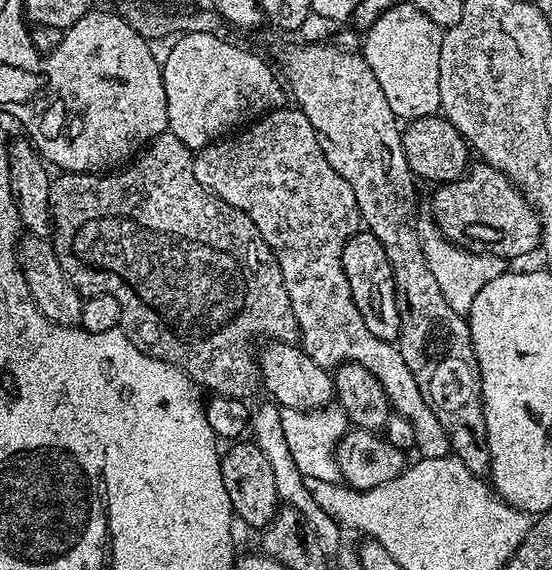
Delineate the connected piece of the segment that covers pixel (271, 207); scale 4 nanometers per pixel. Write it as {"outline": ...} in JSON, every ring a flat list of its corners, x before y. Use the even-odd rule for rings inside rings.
{"outline":[[295,107,273,109,235,135,213,141,195,154,194,175,202,187,238,207,238,211,246,211,254,219,254,227,262,231,262,239,266,239,278,267,282,267,290,307,294,307,294,319,298,319,300,328,299,344,306,355,329,371,348,361,370,371,382,383,389,406,414,427,415,452,430,459,449,456,446,431,442,431,434,411,426,407,426,399,422,399,422,391,418,391,399,348,378,339,378,335,370,335,370,327,354,307,342,271,342,247,361,228,362,218,350,183,326,163,318,135,303,111]]}

